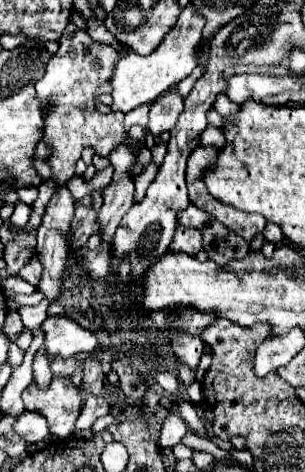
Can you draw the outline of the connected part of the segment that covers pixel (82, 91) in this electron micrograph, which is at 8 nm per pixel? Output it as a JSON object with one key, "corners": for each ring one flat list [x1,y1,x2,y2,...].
{"corners":[[72,23,66,27,58,53,46,65,46,73,40,81,36,81,36,97,46,99,48,105,42,109,44,113,44,141,50,147,48,165,52,169,52,179,46,179,38,187,38,199,32,203,32,215,26,229,38,227,42,221,42,213,46,209,46,201,50,201,50,193,54,193,54,181,68,181,74,177,76,161,84,147,96,149,96,155,108,157,112,149,124,139,124,115,120,111,100,113,96,111,94,93,96,89,112,77,114,63,118,53,110,45,96,43,88,33,76,29]]}

